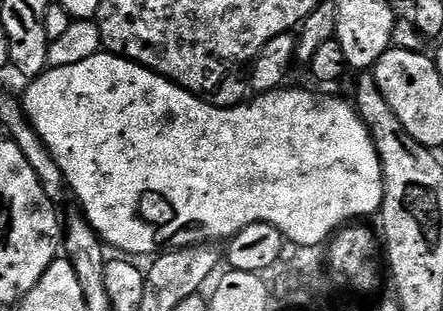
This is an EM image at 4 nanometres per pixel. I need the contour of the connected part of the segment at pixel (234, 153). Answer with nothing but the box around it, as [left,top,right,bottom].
[21,52,383,256]

